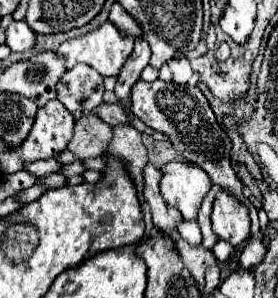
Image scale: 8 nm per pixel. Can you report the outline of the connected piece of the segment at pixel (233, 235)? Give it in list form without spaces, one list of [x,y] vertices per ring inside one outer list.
[[[220,191],[212,205],[212,231],[220,241],[230,245],[240,245],[250,235],[250,217],[240,201],[234,201],[230,193]]]

